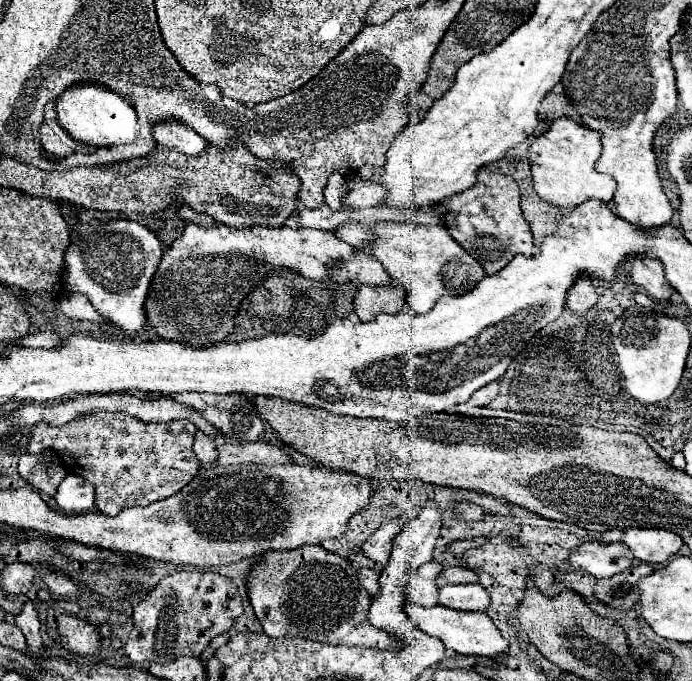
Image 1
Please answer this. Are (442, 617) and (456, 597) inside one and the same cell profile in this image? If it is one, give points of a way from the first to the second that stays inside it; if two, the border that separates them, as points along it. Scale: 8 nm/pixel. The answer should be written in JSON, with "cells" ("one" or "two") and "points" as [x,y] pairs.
{"cells":"two","points":[[438,605],[446,606],[447,608],[452,608],[453,610],[486,612]]}

